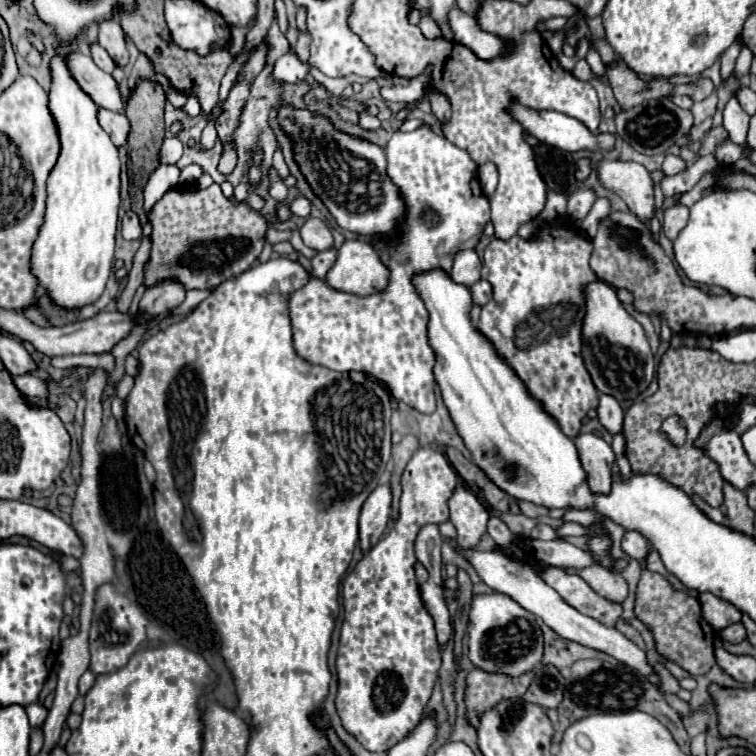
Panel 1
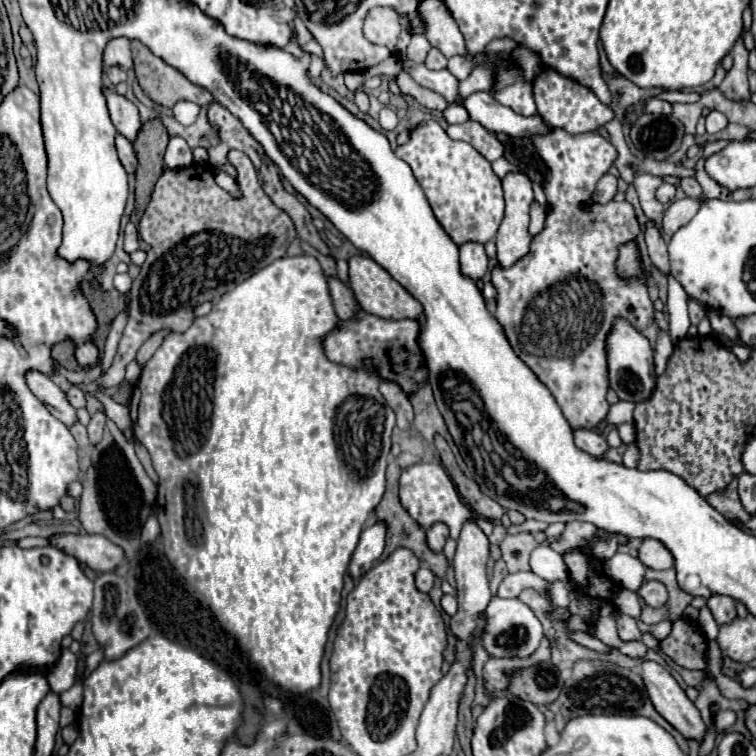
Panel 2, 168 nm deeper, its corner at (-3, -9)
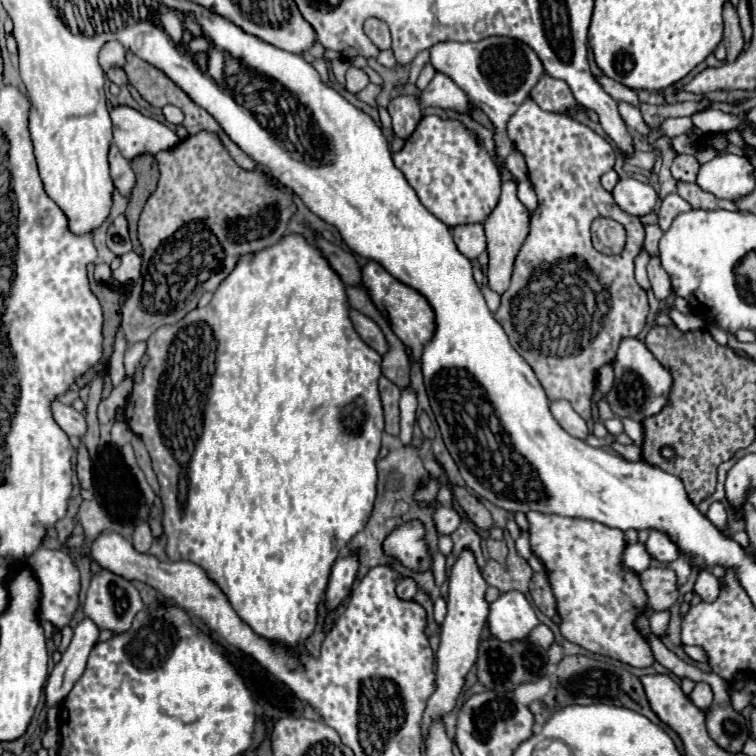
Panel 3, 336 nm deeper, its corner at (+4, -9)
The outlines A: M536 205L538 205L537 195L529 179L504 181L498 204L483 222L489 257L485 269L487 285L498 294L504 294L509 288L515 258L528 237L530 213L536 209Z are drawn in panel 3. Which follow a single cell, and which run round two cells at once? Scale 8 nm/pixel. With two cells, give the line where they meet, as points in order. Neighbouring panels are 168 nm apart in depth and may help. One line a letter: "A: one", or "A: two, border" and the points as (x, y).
A: two, border (514, 180), (517, 199), (529, 213)

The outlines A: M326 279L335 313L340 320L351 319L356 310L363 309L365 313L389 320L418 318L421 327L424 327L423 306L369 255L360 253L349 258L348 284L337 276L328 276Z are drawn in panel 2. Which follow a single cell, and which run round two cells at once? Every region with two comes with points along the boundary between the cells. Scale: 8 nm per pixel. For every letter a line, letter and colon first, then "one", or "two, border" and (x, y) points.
A: two, border (348, 284), (347, 287), (352, 292), (360, 308)

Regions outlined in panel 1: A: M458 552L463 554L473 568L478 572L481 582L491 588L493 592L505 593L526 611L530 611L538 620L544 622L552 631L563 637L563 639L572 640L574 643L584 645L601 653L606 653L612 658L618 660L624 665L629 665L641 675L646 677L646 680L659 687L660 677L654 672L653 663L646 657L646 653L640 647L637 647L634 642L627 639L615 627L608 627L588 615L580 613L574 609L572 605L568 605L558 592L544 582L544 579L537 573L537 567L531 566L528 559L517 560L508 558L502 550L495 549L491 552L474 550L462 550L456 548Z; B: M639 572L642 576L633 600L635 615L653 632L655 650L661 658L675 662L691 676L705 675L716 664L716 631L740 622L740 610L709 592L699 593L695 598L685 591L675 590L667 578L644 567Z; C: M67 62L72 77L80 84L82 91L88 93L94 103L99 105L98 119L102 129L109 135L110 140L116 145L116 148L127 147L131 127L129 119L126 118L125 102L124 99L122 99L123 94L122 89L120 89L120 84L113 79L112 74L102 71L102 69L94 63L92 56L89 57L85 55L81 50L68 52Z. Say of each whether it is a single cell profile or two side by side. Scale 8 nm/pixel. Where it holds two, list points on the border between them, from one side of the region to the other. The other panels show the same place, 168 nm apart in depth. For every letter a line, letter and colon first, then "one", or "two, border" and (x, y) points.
A: one
B: two, border (697, 598), (701, 615), (716, 630)
C: two, border (99, 108), (103, 107), (116, 113), (124, 113)

